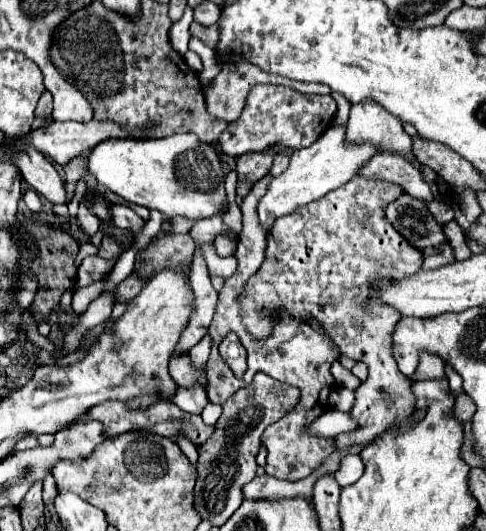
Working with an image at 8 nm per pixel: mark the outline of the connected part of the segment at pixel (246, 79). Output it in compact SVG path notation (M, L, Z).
M244 60L230 65L224 64L222 71L214 77L214 85L204 91L208 111L212 111L212 115L216 115L218 119L224 119L224 121L232 123L242 113L242 107L244 107L244 101L246 101L250 89L254 85L264 85L264 83L268 83L268 85L286 85L286 87L292 87L292 89L296 89L300 93L316 93L316 95L328 95L330 93L328 87L318 85L318 83L296 83L296 81L290 81L290 79L280 79L280 75L268 75L268 73L252 67L252 63Z

